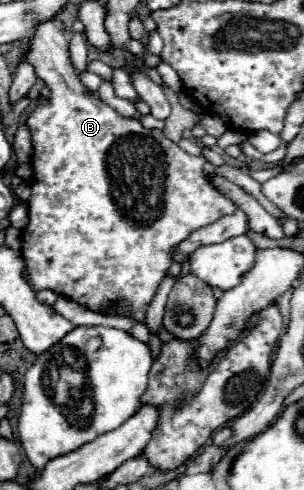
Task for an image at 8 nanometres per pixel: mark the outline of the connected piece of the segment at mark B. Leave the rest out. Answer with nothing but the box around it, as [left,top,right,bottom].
[21,20,237,322]

